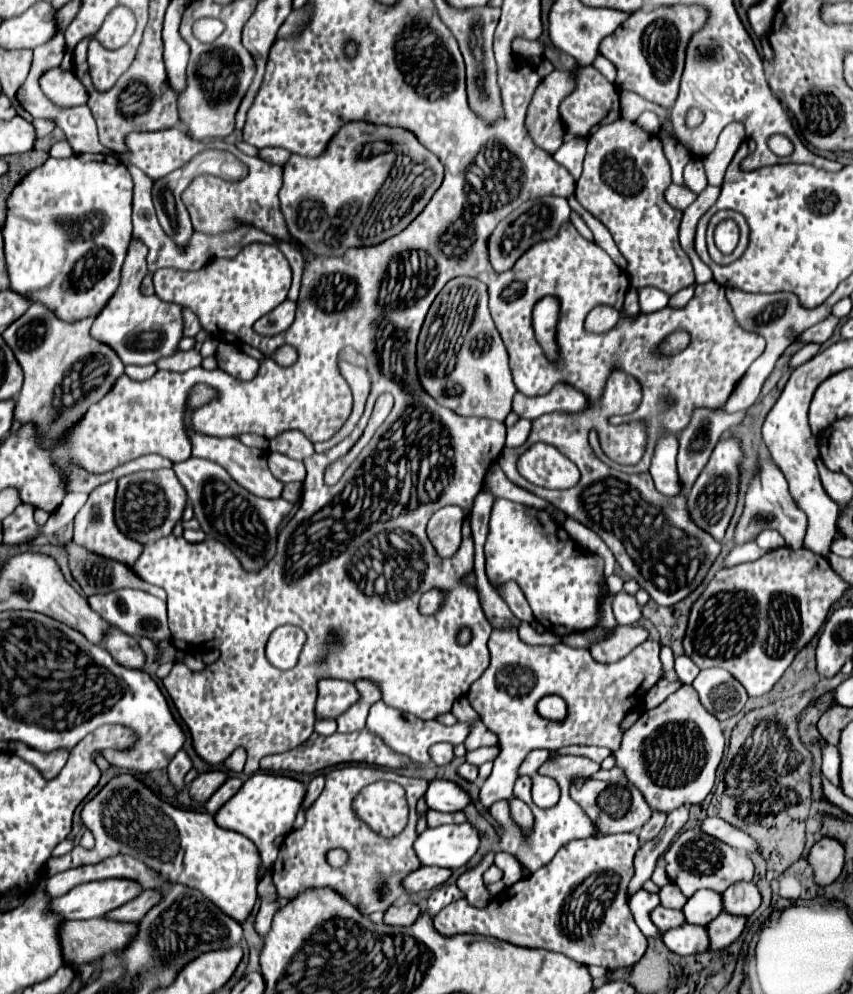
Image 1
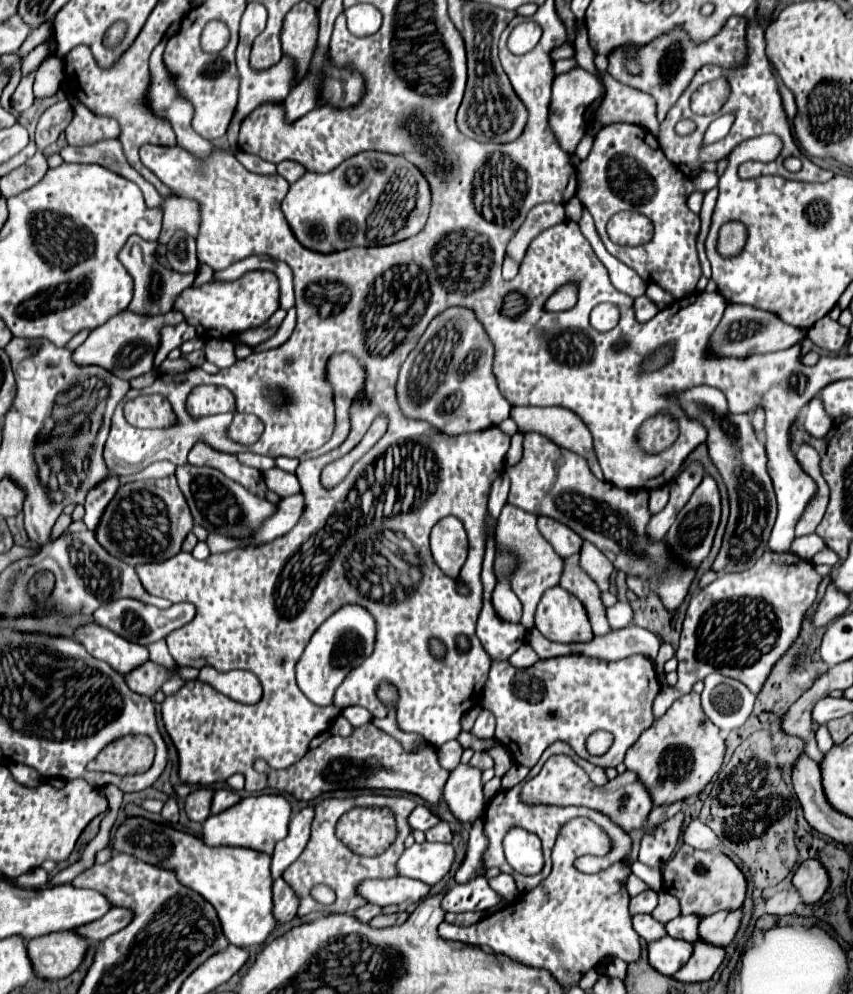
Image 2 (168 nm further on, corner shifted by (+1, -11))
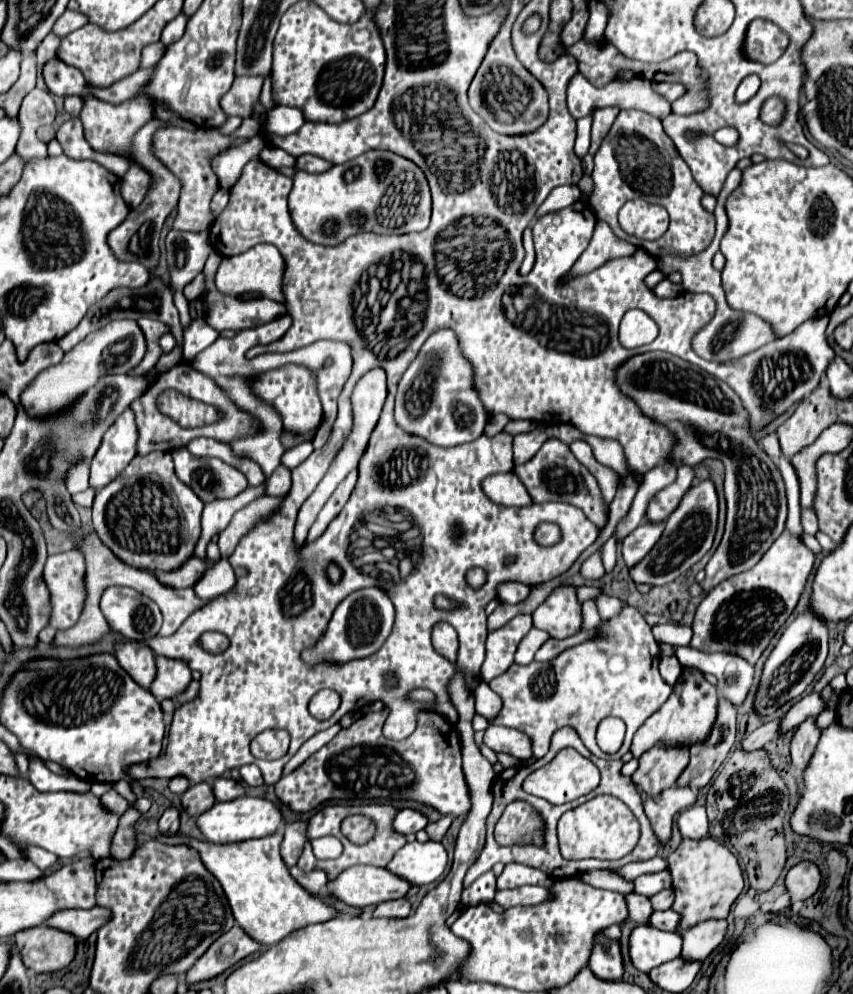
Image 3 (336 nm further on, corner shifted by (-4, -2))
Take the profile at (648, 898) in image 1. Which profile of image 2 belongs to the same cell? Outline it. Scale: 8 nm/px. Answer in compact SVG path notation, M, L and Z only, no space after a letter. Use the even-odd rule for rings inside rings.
M644 891L630 901L630 915L652 913L656 909L656 891Z

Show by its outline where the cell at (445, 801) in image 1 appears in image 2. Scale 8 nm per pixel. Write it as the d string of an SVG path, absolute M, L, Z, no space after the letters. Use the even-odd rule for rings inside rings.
M418 805L418 807L410 813L408 823L410 823L410 827L412 827L412 829L428 831L428 829L430 829L430 827L434 827L436 823L440 823L440 817L438 817L438 815L434 815L428 807Z

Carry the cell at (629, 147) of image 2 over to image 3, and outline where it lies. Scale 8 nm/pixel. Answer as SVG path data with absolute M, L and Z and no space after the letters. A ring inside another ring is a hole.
M621 110L615 118L609 134L605 136L601 148L595 154L593 168L593 194L589 196L589 206L599 220L609 222L613 232L621 238L621 226L617 222L617 212L625 204L625 200L643 198L647 202L661 204L667 208L671 224L669 230L659 240L627 240L633 246L655 252L655 260L665 254L681 254L689 256L701 252L709 246L715 234L715 218L713 214L701 208L701 186L693 180L689 166L673 148L673 142L665 134L661 120L643 112L643 110Z

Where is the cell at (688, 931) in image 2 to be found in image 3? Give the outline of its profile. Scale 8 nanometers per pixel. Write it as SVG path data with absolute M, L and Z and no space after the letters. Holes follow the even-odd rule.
M657 910L649 916L649 924L653 928L659 928L659 930L669 930L669 932L675 932L677 930L677 912L673 910Z

